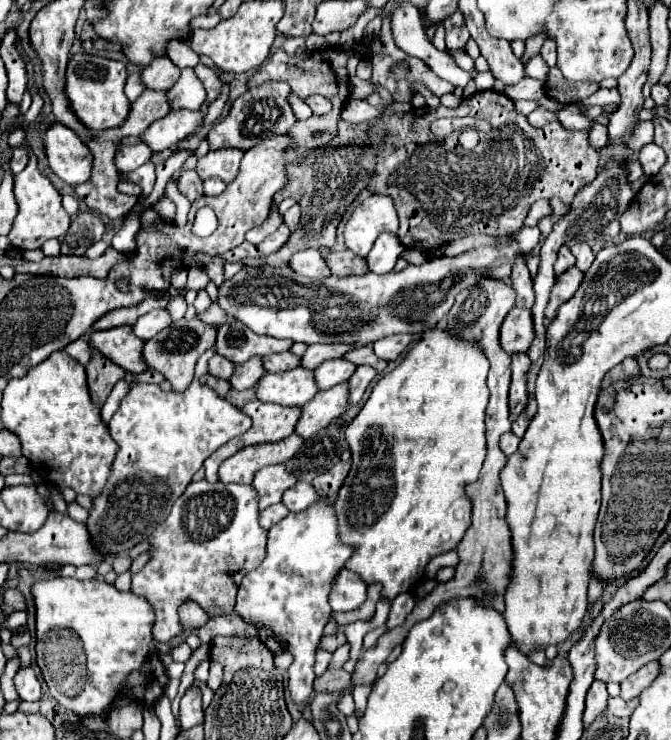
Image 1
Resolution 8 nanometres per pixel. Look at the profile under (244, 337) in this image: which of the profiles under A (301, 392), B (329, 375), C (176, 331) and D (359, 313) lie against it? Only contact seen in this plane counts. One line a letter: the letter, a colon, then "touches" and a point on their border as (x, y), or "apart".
A: apart
B: apart
C: touches (215, 338)
D: touches (261, 334)

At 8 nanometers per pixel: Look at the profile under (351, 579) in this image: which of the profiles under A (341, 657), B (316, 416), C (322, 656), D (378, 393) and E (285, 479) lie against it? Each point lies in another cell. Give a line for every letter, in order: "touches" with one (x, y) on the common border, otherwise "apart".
A: apart
B: apart
C: apart
D: touches (357, 574)
E: apart

